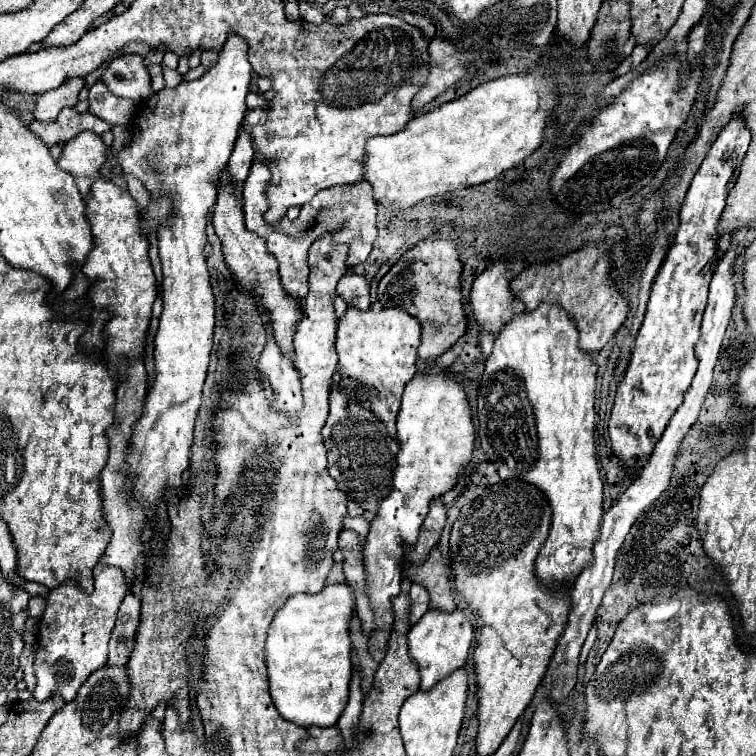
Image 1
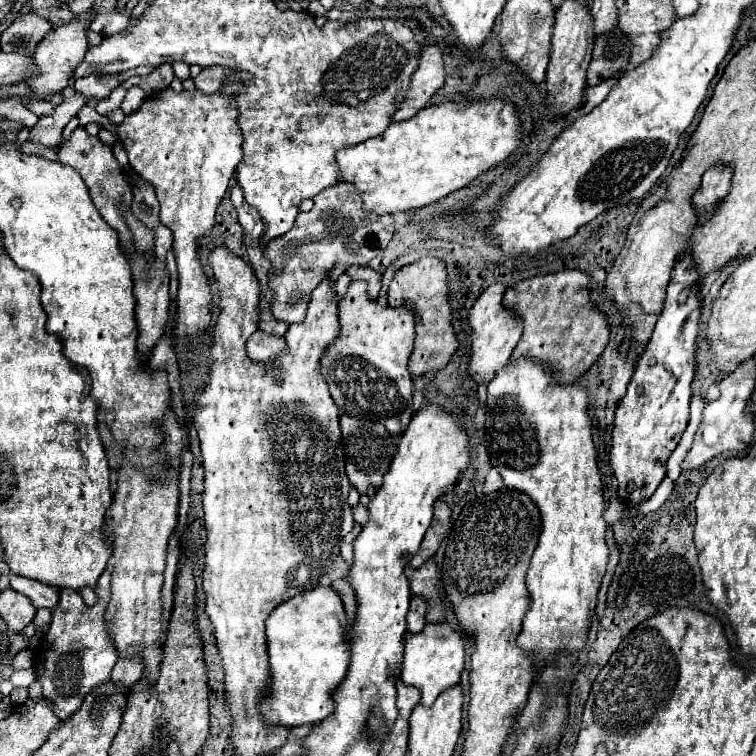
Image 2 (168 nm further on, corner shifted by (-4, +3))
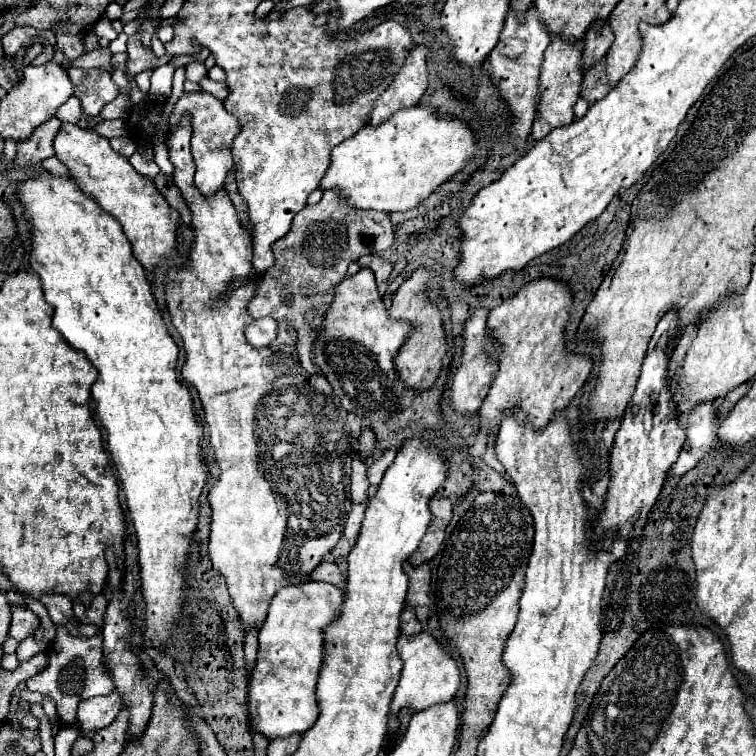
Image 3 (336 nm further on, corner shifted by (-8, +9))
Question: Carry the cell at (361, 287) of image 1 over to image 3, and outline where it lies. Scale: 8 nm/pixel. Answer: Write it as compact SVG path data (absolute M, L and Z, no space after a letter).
M365 255L365 257L359 259L359 263L361 263L363 267L371 267L371 269L373 269L373 273L375 273L375 277L377 277L377 285L385 283L387 277L391 275L391 263L389 263L387 259L379 257L379 255Z

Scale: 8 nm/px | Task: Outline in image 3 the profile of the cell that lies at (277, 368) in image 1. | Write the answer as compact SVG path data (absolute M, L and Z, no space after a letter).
M255 319L251 325L245 327L245 337L253 347L267 347L277 335L277 321L275 319Z

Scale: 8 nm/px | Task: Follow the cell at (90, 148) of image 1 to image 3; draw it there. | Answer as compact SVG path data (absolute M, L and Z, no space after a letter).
M61 123L53 147L57 159L67 167L67 175L89 197L93 197L105 213L113 215L121 223L127 239L133 245L133 255L147 271L153 271L157 263L167 261L175 255L177 219L171 217L169 203L151 179L137 173L127 161L127 157L113 151L109 139L89 129L81 129L73 123Z

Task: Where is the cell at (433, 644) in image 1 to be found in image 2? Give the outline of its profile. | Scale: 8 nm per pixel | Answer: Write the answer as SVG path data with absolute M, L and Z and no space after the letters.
M425 623L419 633L405 633L405 655L401 679L405 685L415 685L421 689L421 703L431 705L437 695L459 683L465 665L465 643L467 633L459 631L449 623Z

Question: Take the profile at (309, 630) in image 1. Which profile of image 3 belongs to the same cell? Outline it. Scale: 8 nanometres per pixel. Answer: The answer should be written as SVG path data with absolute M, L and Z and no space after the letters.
M323 581L283 587L271 599L267 619L259 631L259 653L247 693L249 725L269 741L305 733L317 721L315 685L323 665L323 629L337 617L341 605L343 589Z

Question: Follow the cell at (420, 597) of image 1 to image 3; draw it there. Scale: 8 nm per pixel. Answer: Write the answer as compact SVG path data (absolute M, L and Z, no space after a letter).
M405 607L403 613L401 613L401 633L411 635L411 633L421 633L421 631L423 631L423 627L421 627L421 623L417 621L415 611L413 611L411 607Z

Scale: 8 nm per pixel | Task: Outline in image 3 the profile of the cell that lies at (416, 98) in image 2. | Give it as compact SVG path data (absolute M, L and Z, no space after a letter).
M417 45L411 55L407 55L403 67L397 71L393 83L383 91L383 95L375 101L371 115L367 115L369 125L379 125L381 121L389 119L391 113L403 107L415 107L421 95L427 89L427 59L429 49L425 45Z

